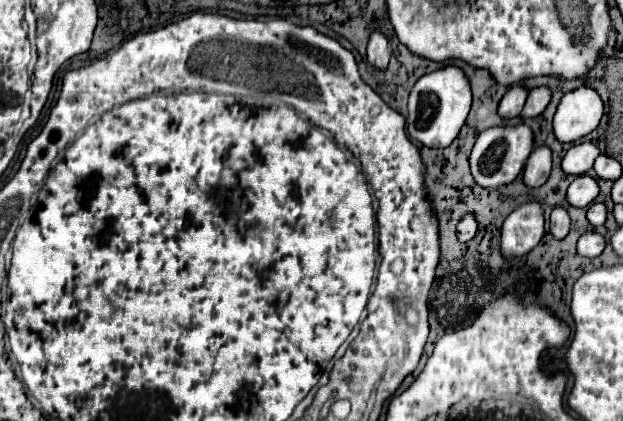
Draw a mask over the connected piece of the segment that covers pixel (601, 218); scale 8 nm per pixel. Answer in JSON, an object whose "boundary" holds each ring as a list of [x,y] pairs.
{"boundary":[[[594,202],[588,206],[588,212],[586,212],[586,218],[592,226],[602,226],[606,222],[606,206],[600,204],[600,202]]]}

